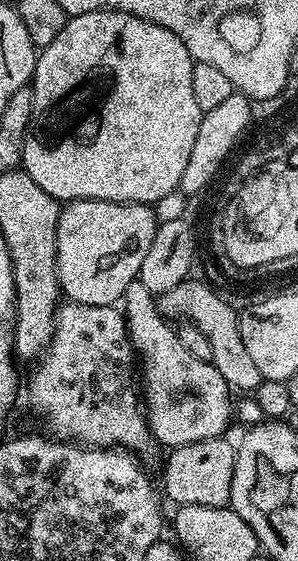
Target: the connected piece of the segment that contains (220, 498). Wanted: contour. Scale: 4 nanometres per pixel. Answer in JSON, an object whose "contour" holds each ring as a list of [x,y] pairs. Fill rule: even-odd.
{"contour":[[[217,436],[213,438],[206,438],[204,441],[197,441],[197,442],[189,442],[188,445],[181,445],[179,447],[172,447],[170,449],[169,454],[171,457],[167,460],[167,465],[163,468],[163,488],[162,491],[165,493],[167,491],[167,496],[169,499],[172,500],[172,505],[175,506],[182,506],[184,504],[188,504],[189,506],[213,506],[214,508],[221,508],[231,503],[231,487],[233,486],[233,466],[235,465],[235,449],[236,445],[234,443],[231,444],[227,441],[227,438],[223,436]]]}

